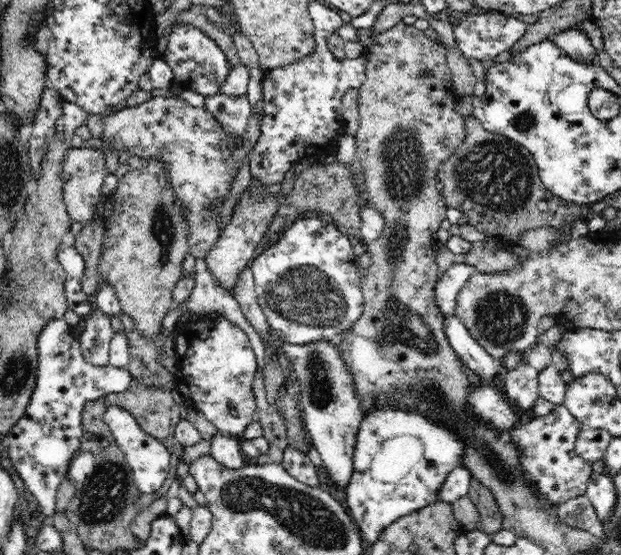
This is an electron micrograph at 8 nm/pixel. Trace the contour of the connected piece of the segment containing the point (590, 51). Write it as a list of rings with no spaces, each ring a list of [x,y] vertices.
[[[589,23],[566,29],[560,34],[553,36],[550,40],[559,45],[565,53],[571,55],[577,61],[597,61],[597,49],[592,45],[583,29],[589,27]]]

